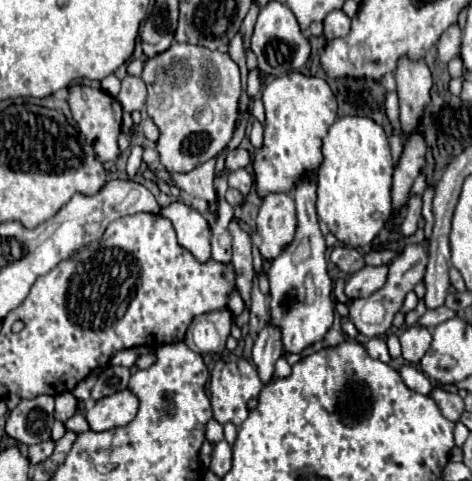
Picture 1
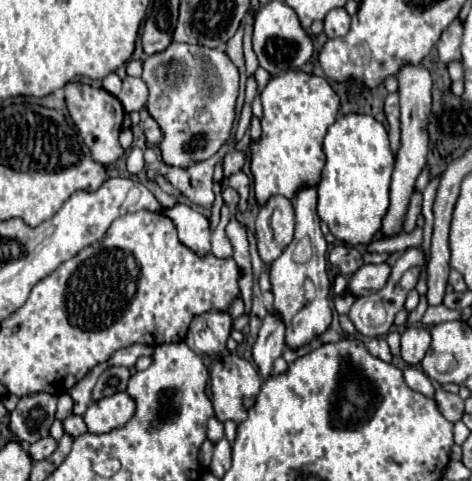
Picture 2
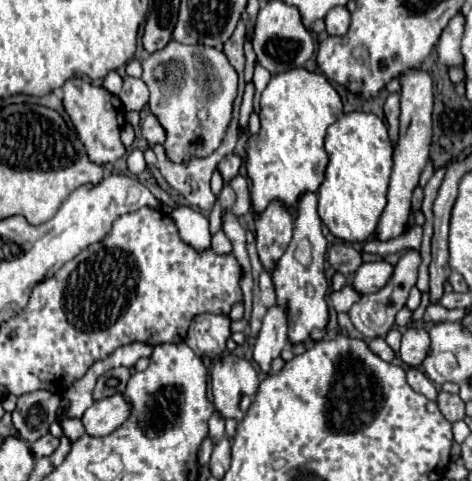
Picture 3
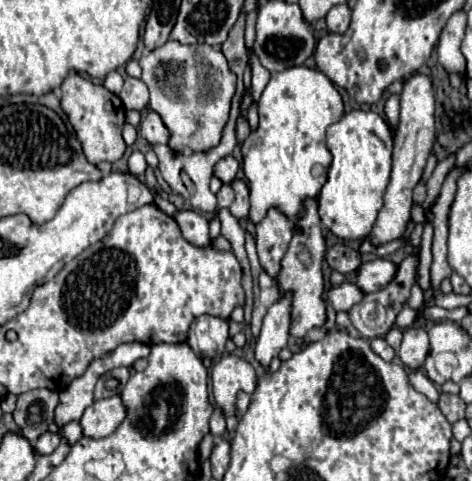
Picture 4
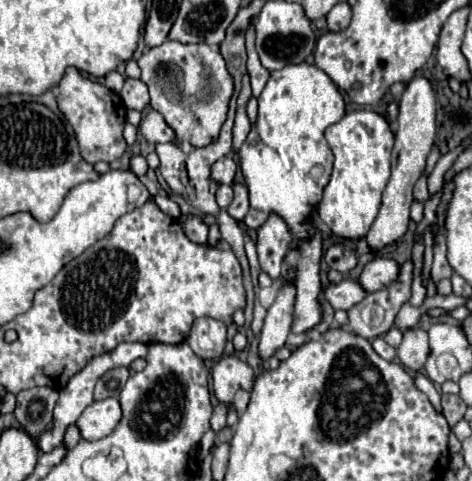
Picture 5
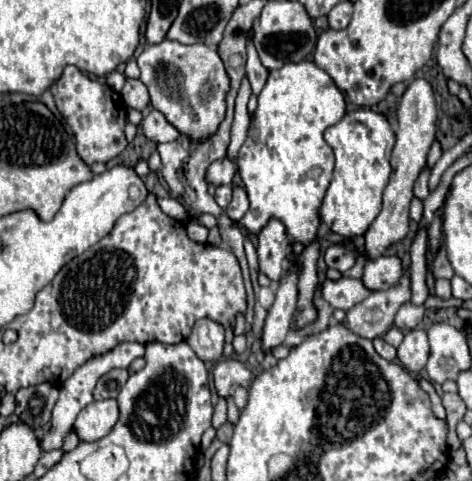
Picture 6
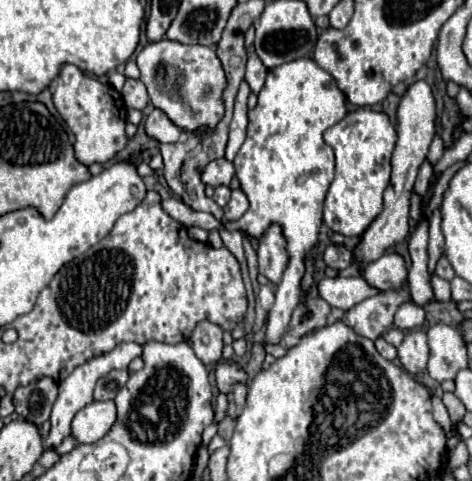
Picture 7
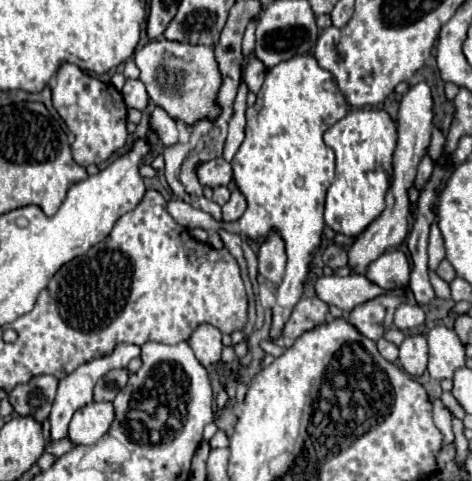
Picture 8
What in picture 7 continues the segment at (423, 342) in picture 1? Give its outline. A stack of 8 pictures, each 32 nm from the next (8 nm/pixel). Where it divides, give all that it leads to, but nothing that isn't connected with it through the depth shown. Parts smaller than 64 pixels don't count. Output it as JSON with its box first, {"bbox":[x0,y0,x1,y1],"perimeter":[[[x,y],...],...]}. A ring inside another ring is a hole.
{"bbox":[398,332,428,376],"perimeter":[[[410,332],[398,348],[398,360],[412,376],[420,374],[428,362],[428,342],[424,332]]]}

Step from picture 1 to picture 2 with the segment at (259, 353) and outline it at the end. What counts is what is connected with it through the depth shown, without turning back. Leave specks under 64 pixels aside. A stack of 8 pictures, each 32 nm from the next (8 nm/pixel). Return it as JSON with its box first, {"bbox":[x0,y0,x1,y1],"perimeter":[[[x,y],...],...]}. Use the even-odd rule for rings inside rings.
{"bbox":[252,310,286,378],"perimeter":[[[274,310],[268,312],[268,316],[262,322],[262,328],[258,332],[256,344],[252,348],[254,354],[254,362],[260,368],[262,378],[268,378],[272,372],[272,364],[278,356],[282,356],[282,350],[286,348],[286,340],[284,340],[284,322],[282,316]]]}

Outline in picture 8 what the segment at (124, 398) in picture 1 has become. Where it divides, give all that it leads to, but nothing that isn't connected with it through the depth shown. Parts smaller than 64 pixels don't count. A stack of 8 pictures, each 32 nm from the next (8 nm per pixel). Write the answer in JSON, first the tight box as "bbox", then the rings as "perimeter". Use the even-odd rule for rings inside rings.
{"bbox":[68,402,114,444],"perimeter":[[[92,402],[80,408],[68,426],[68,438],[72,444],[96,444],[110,428],[114,420],[112,402]]]}

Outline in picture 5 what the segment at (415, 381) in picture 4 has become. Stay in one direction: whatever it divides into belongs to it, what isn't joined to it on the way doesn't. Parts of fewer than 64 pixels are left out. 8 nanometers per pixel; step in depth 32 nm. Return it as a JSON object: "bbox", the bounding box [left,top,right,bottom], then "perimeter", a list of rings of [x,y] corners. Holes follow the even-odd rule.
{"bbox":[414,374,442,412],"perimeter":[[[416,374],[416,376],[414,376],[414,382],[416,382],[416,386],[430,398],[432,406],[436,408],[436,412],[442,412],[442,406],[440,406],[440,394],[436,392],[434,384],[432,384],[424,374]]]}

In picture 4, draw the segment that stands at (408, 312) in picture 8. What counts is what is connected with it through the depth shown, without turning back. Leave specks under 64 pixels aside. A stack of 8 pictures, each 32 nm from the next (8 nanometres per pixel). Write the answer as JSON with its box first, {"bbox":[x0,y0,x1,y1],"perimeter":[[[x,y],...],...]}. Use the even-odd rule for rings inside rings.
{"bbox":[396,304,418,330],"perimeter":[[[408,304],[398,312],[398,316],[396,316],[396,326],[400,328],[400,330],[406,330],[406,328],[410,328],[410,326],[414,326],[418,322],[418,310],[414,310],[414,308],[410,308]]]}

